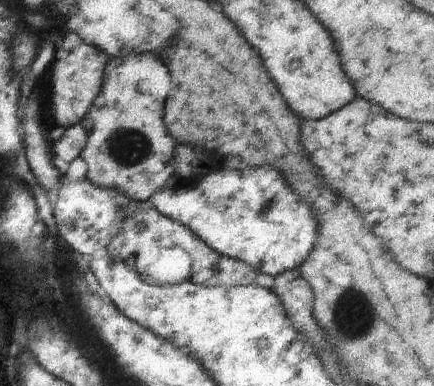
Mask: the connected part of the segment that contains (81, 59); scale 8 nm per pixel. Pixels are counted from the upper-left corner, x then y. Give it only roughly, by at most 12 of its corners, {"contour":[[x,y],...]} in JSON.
{"contour":[[75,32],[50,73],[53,125],[84,122],[109,55]]}

